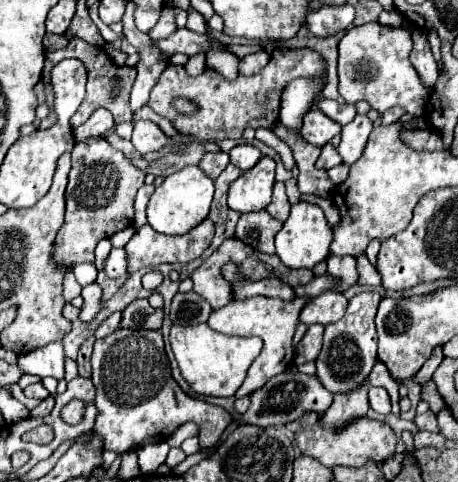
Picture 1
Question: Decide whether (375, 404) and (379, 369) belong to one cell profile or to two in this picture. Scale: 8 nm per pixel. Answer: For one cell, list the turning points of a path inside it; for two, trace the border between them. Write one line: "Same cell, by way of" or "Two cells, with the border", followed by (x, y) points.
Two cells, with the border (369, 386), (382, 387), (384, 388), (384, 390), (386, 390), (386, 392), (388, 392), (391, 400), (391, 412)

